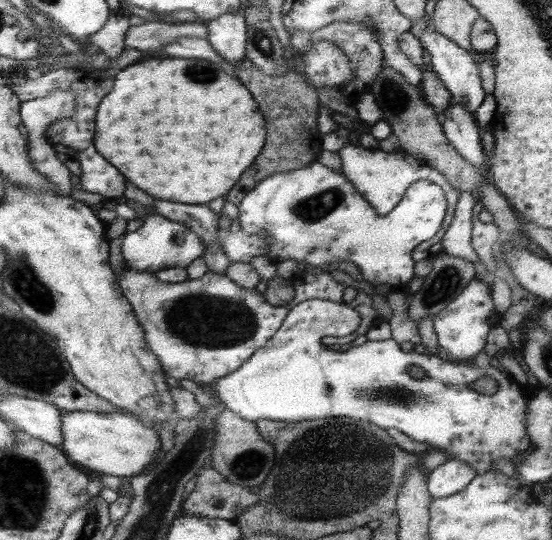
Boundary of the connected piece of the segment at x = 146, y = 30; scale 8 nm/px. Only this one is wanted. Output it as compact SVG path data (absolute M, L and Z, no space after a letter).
M201 20L195 22L180 22L176 24L162 23L160 21L146 22L142 25L134 25L126 36L128 48L138 49L141 52L154 55L163 51L164 46L172 44L180 37L209 36L209 26Z

